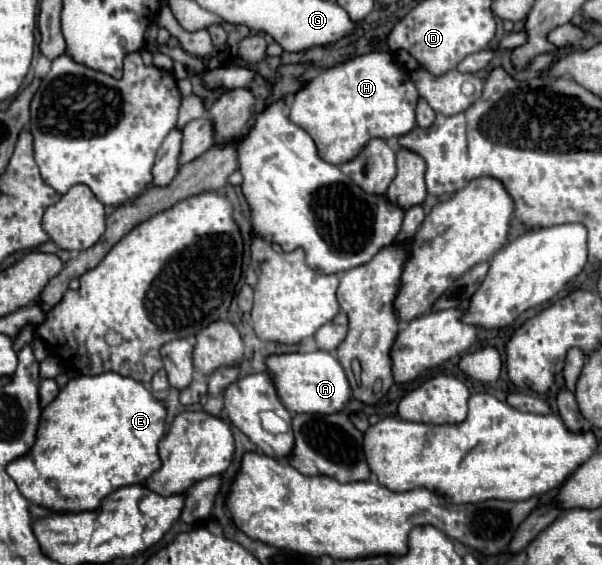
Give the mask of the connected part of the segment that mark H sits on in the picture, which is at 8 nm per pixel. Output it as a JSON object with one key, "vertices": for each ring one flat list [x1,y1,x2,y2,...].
{"vertices":[[373,50,337,66,325,68,311,78,293,98,289,118,315,142,319,156,331,164,343,164,371,140,403,136,415,128,415,102,419,92,393,54]]}

